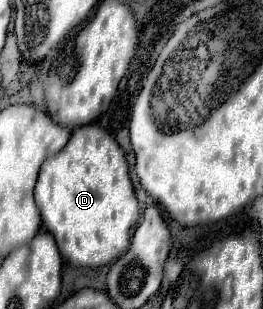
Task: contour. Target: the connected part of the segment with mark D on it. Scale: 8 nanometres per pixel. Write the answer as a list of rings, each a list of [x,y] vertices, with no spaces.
[[[86,124],[72,132],[68,144],[42,164],[34,196],[42,214],[42,224],[56,238],[60,254],[72,266],[82,266],[82,268],[106,266],[118,260],[122,254],[126,254],[130,246],[132,226],[138,222],[140,208],[132,188],[124,152],[114,140],[114,136],[110,136],[110,132],[106,132],[102,126]]]

